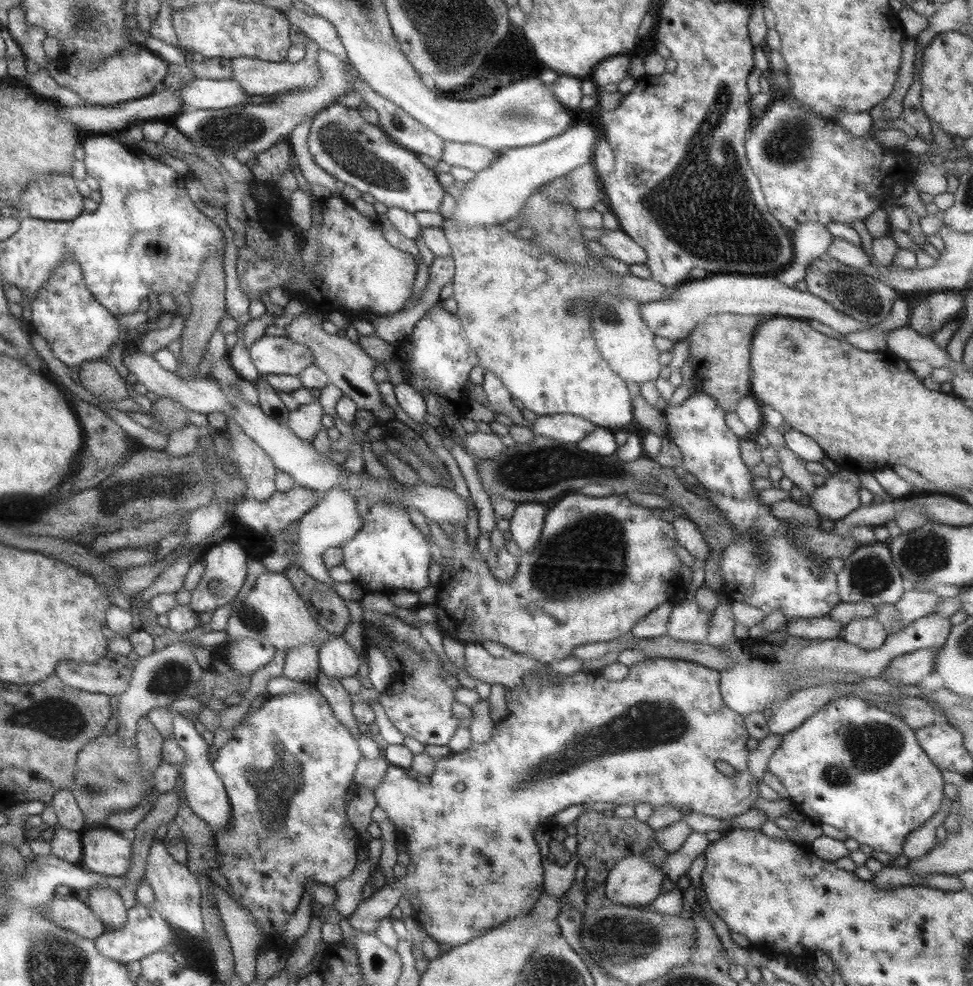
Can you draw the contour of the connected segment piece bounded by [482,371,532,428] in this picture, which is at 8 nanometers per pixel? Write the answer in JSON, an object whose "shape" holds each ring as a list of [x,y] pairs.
{"shape":[[[486,372],[482,389],[486,394],[486,403],[490,404],[488,407],[494,414],[503,414],[514,420],[516,425],[530,427],[531,422],[524,419],[522,412],[514,406],[512,396],[506,389],[506,386],[500,382],[492,372]]]}

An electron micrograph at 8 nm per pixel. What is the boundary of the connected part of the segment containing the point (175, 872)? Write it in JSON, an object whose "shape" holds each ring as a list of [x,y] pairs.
{"shape":[[[152,839],[148,859],[146,860],[145,882],[152,888],[156,907],[163,917],[174,927],[185,930],[196,938],[206,936],[205,922],[201,911],[201,890],[198,878],[188,870],[185,864],[172,859],[163,841]]]}

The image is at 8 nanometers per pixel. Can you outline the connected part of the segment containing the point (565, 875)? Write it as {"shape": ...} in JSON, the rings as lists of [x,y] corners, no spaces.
{"shape":[[[572,854],[570,862],[566,866],[560,866],[554,859],[542,859],[544,870],[544,892],[552,894],[558,900],[568,892],[574,885],[577,866],[579,864],[578,854]]]}

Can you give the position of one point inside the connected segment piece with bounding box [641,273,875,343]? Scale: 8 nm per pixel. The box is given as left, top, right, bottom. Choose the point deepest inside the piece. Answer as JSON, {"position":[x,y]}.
{"position":[674,317]}

